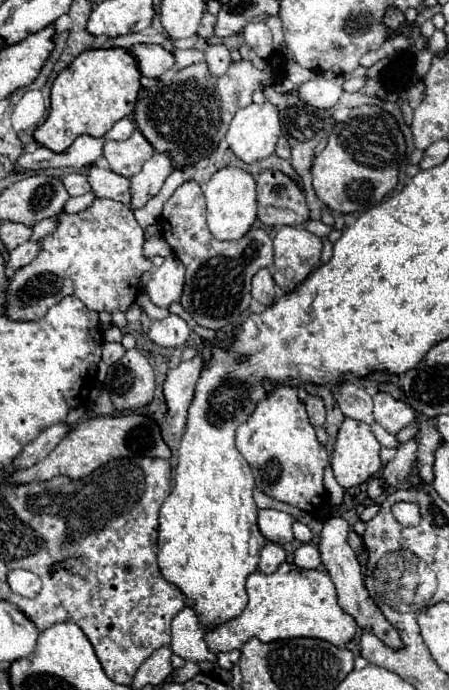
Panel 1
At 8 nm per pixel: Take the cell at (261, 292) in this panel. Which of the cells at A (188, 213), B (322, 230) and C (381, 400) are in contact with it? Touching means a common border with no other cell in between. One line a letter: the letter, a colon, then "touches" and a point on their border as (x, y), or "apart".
A: touches (252, 278)
B: apart
C: apart

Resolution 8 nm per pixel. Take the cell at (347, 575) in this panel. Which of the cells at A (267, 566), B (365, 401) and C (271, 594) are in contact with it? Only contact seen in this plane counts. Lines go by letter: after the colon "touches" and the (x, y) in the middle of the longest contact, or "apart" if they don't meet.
A: apart
B: apart
C: touches (337, 599)

